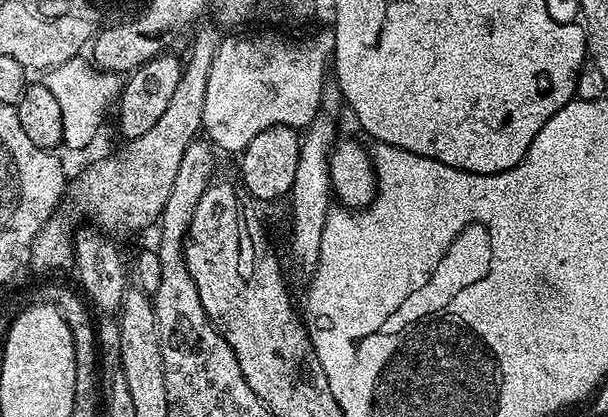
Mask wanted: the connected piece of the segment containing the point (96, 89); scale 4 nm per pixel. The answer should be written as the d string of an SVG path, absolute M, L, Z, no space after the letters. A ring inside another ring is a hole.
M84 56L70 58L53 66L43 75L42 81L46 88L50 88L54 100L58 100L58 108L62 111L63 145L72 150L80 150L91 144L92 137L99 132L100 125L104 122L108 105L110 110L114 100L119 99L122 89L119 73L101 70Z

